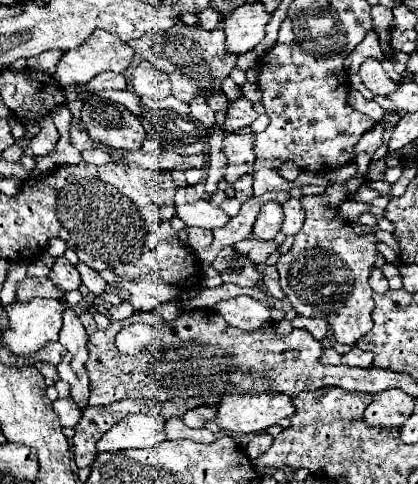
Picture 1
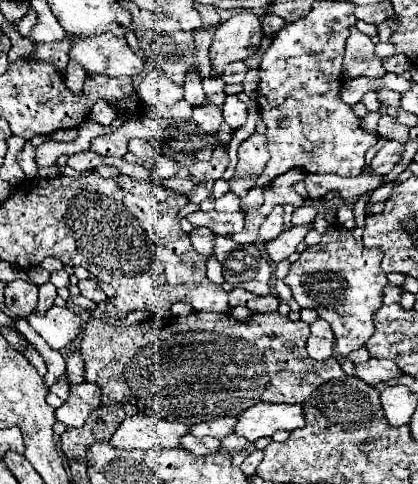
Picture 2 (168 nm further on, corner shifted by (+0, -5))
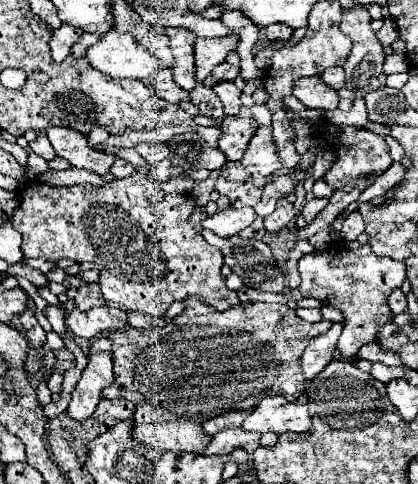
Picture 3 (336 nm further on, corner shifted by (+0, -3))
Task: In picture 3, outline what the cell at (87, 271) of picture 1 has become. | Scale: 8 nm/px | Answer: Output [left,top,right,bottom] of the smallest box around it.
[74,284,106,312]

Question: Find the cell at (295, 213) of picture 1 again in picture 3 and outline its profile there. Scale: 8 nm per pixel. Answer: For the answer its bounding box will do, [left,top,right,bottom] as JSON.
[302,198,328,222]

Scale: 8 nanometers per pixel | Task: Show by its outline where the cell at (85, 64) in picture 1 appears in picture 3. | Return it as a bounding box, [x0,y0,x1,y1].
[86,30,164,80]

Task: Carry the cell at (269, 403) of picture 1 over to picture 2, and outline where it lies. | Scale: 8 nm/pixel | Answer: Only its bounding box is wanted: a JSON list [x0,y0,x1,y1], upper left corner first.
[234,402,304,442]

